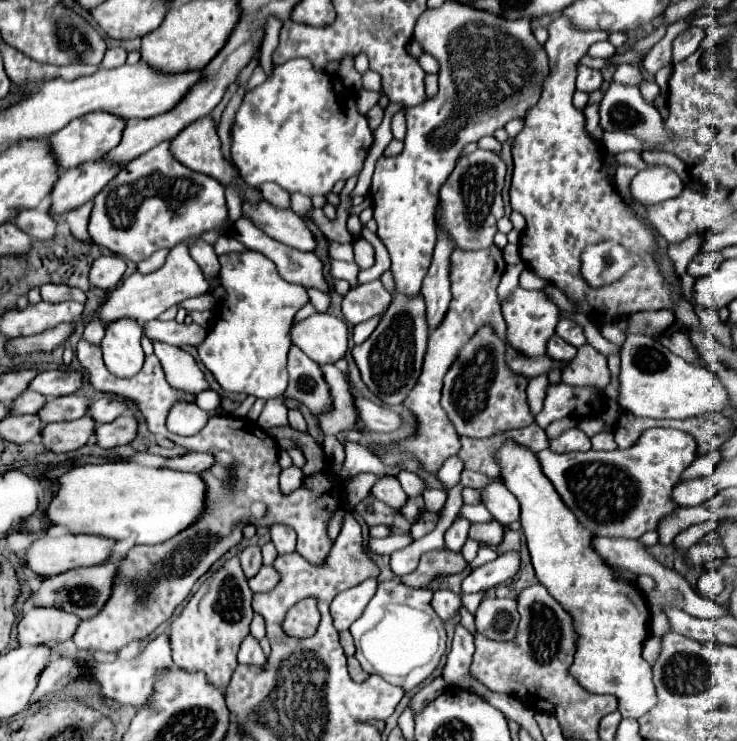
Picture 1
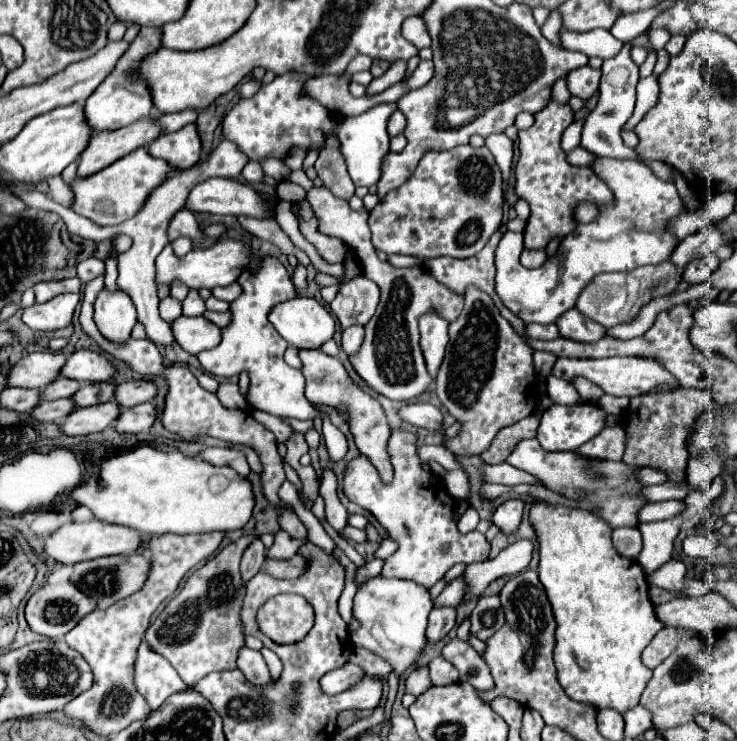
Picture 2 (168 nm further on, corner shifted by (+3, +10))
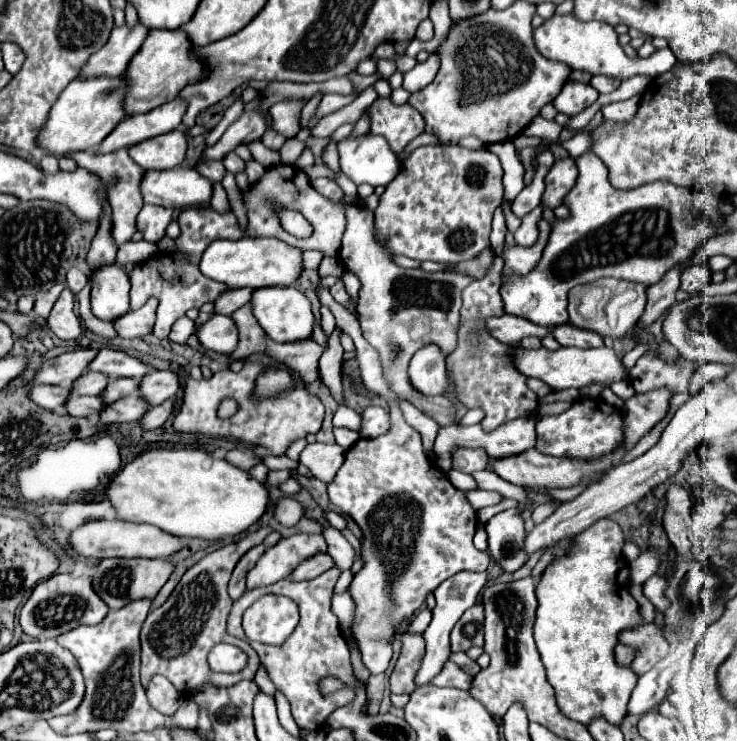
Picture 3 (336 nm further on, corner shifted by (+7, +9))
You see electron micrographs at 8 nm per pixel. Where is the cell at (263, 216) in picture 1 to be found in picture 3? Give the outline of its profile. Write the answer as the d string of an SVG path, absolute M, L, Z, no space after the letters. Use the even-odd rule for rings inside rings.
M176 167L168 171L150 171L144 179L144 203L188 209L206 207L212 199L212 181L196 169Z

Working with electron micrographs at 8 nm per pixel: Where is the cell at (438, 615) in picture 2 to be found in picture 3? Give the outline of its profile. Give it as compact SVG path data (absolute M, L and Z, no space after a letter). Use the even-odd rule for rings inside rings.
M404 633L402 637L402 653L390 675L390 691L410 695L416 689L416 673L422 665L426 653L426 641L422 633Z

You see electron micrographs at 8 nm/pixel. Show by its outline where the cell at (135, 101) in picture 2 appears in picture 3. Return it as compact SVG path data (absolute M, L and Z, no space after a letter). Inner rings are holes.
M180 29L148 31L142 47L130 59L126 71L120 75L122 81L128 81L124 87L124 111L128 117L138 113L148 113L150 109L166 101L172 101L176 97L176 91L180 91L184 83L190 83L192 79L196 79L196 75L200 75L200 67L196 67L196 63L188 59L188 51L192 51L192 45Z

